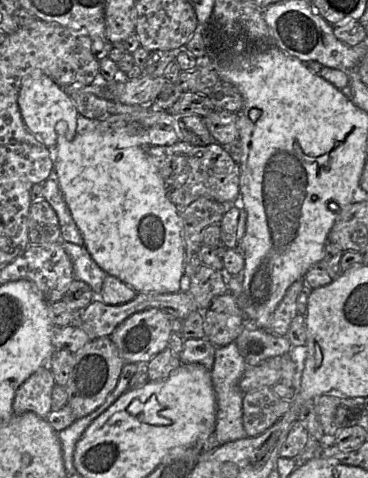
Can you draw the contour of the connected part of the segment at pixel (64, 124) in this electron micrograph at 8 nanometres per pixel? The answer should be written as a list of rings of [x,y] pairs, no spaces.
[[[34,71],[23,79],[18,106],[26,128],[48,148],[56,146],[59,135],[65,135],[65,139],[71,141],[78,133],[79,112],[76,105],[61,86],[41,71]]]

